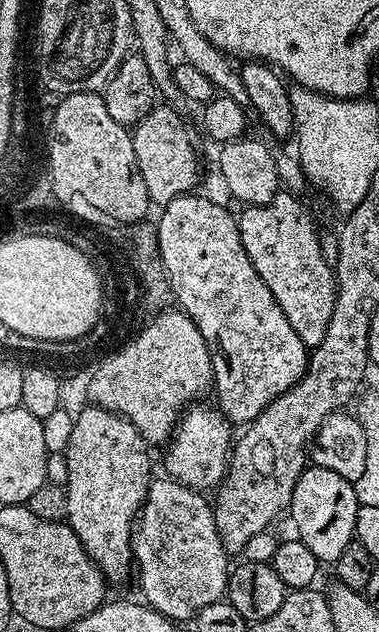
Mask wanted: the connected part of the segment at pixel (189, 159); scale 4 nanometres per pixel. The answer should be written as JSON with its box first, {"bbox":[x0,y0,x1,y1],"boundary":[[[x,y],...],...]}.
{"bbox":[132,103,198,207],"boundary":[[[158,103],[132,129],[140,175],[144,175],[144,187],[148,187],[151,202],[158,207],[168,204],[181,193],[191,192],[198,181],[198,153],[190,142],[190,133],[182,122],[182,116],[179,110],[171,109],[169,104]]]}

